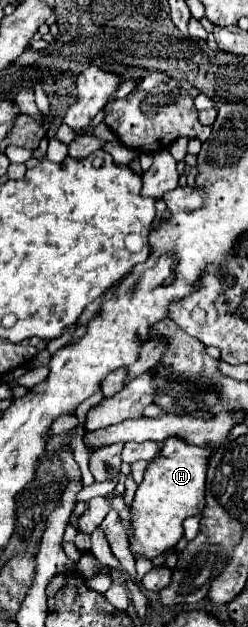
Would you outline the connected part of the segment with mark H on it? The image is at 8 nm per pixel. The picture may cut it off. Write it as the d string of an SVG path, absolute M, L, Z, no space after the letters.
M165 441L161 457L147 467L129 507L129 547L133 555L155 559L177 545L183 537L183 521L191 515L199 515L205 507L205 473L211 453L213 449L197 449L195 445L185 445L185 441Z

